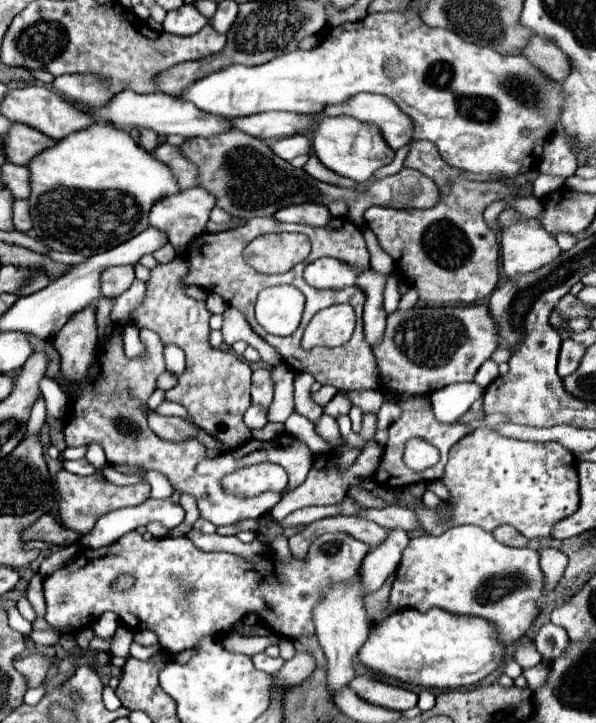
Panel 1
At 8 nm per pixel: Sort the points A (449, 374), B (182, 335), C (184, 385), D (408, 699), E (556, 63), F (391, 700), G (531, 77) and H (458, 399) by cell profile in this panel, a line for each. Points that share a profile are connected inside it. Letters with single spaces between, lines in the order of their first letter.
A
B C
D F
E
G
H

